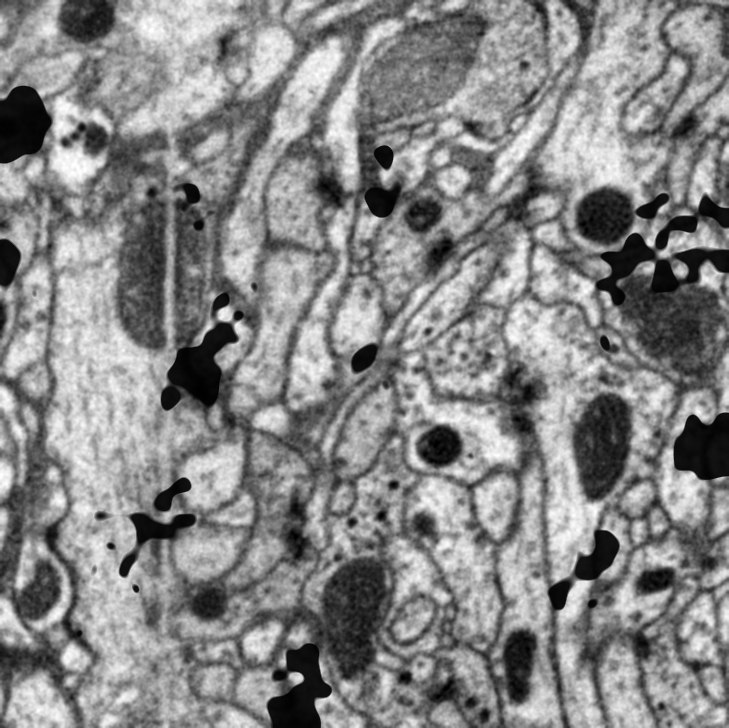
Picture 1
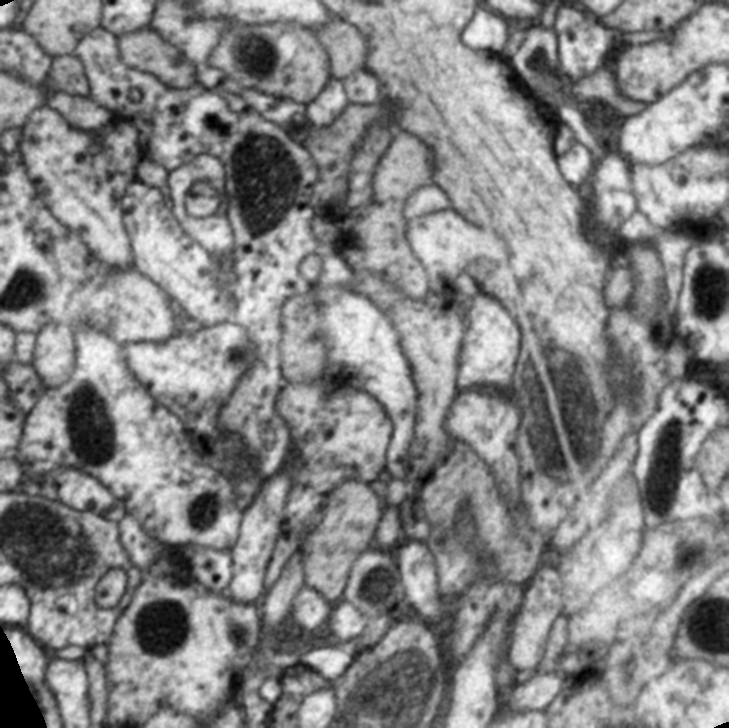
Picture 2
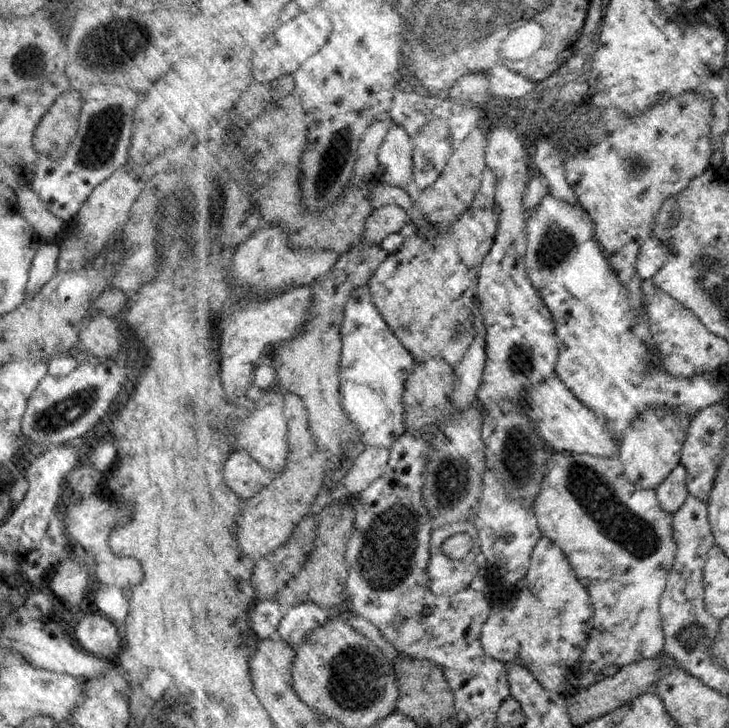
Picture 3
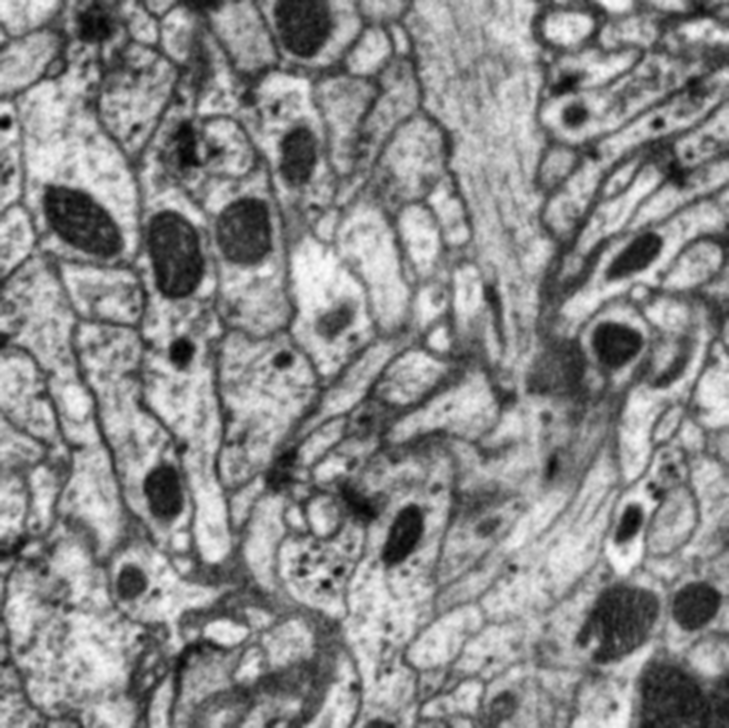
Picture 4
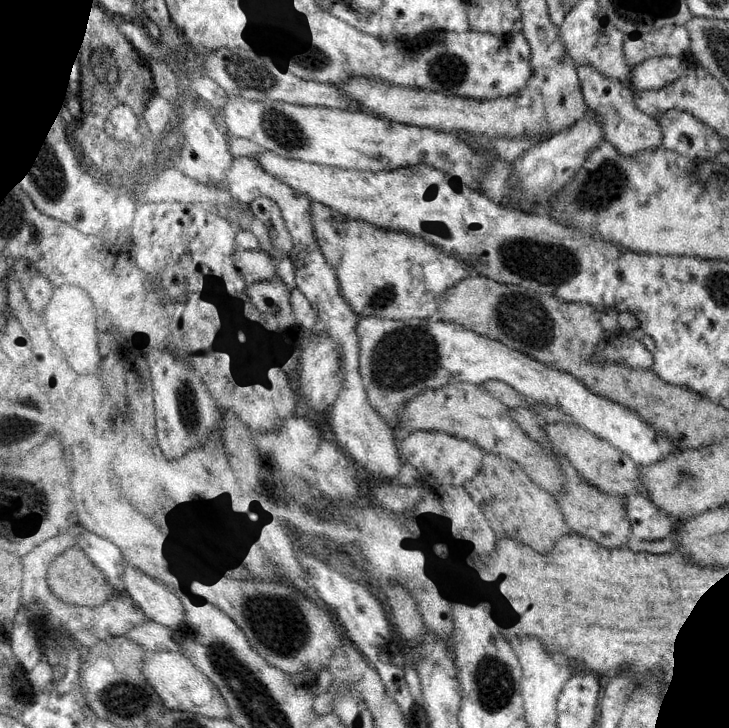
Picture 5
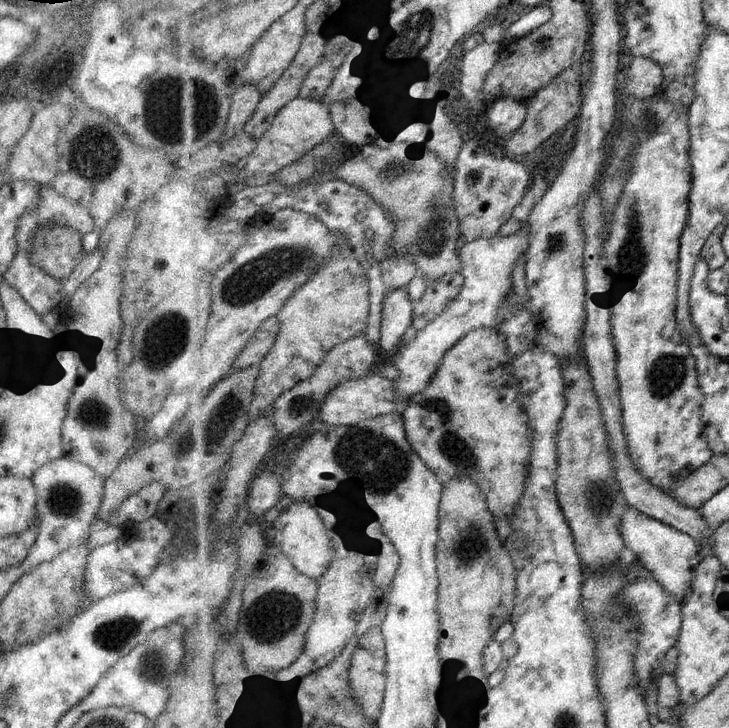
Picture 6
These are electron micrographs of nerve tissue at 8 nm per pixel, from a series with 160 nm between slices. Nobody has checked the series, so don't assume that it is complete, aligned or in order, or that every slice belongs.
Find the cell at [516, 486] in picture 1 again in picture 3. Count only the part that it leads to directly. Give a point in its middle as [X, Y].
[623, 545]

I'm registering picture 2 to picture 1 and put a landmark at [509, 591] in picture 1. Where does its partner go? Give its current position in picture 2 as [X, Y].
[122, 249]

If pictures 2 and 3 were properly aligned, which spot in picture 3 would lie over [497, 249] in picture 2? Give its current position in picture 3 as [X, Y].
[202, 403]

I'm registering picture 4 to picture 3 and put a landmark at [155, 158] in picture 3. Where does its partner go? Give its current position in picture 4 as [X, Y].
[576, 519]

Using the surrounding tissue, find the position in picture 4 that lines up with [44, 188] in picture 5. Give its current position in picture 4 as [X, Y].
[341, 721]

